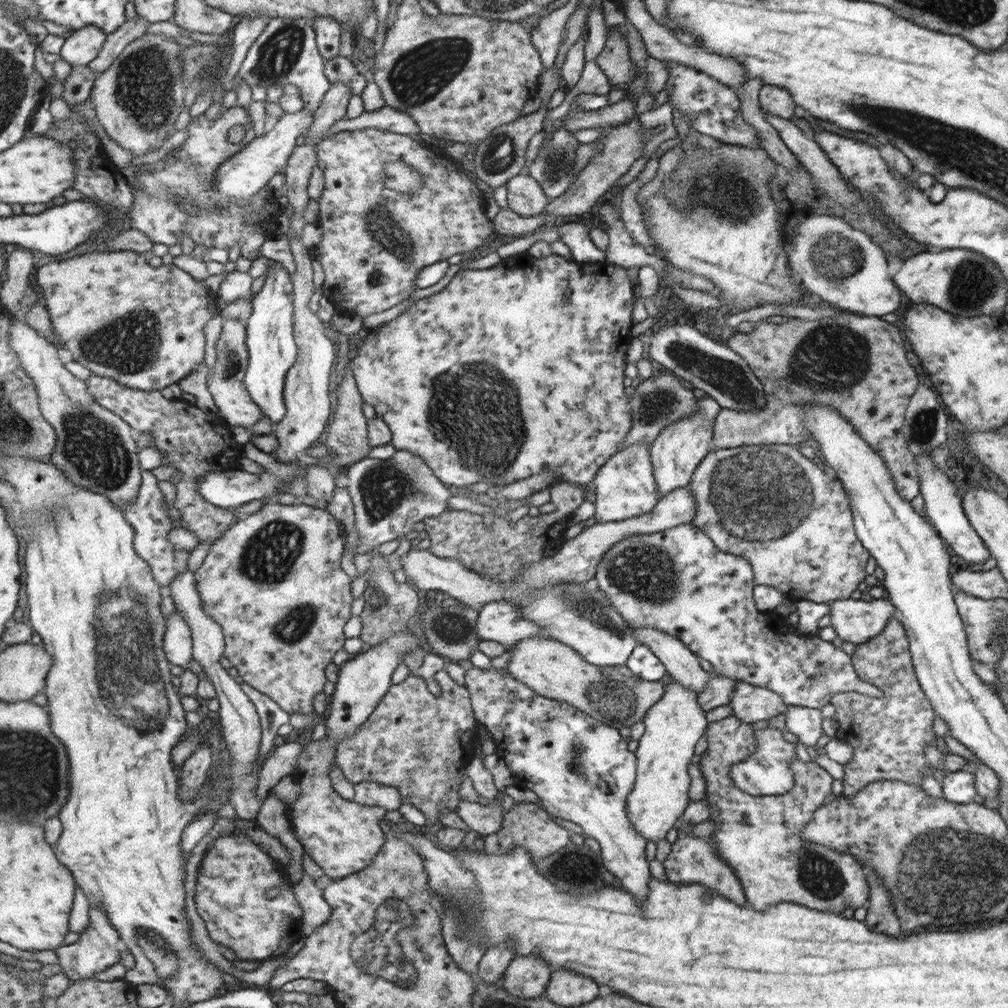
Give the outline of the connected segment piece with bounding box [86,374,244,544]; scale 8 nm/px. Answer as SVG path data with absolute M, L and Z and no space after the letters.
M91 375L86 380L89 394L103 408L112 410L135 428L136 432L149 432L152 435L150 446L164 454L164 464L174 464L177 472L168 480L176 488L174 513L187 530L192 530L202 542L218 542L235 523L237 514L231 509L211 504L198 487L200 478L210 472L231 472L243 464L243 445L235 443L231 436L231 424L220 415L219 410L203 410L196 404L178 399L167 399L157 390L129 388L108 377Z

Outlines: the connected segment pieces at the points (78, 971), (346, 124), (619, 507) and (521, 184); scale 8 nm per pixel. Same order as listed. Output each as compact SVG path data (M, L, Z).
M92 904L91 908L90 925L79 934L79 939L56 951L62 972L69 978L69 983L95 978L95 974L120 962L120 956L123 954L124 945L120 932L109 920L107 913L100 908L100 904Z
M385 105L373 112L363 110L355 118L340 120L328 134L334 135L341 131L361 130L371 127L407 136L409 134L419 134L418 126L410 116Z
M643 443L625 446L599 467L593 478L593 498L595 498L594 522L613 522L647 515L655 508L659 496L654 480L653 464L649 448Z
M529 175L512 176L505 184L506 206L519 216L535 216L547 206L541 185Z

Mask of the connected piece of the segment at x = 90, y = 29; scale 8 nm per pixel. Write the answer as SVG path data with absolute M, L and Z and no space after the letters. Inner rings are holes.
M87 26L72 32L61 48L61 57L74 67L88 65L97 58L107 37L97 26Z

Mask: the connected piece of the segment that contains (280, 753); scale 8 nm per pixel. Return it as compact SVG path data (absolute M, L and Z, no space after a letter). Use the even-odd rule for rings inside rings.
M297 742L285 743L277 747L268 759L263 760L257 783L257 796L265 802L273 788L285 778L297 774L303 746Z

